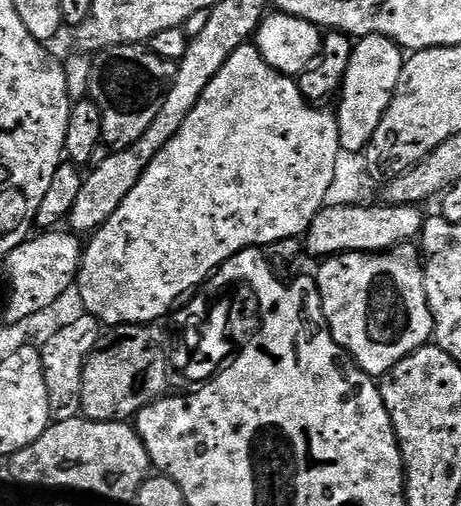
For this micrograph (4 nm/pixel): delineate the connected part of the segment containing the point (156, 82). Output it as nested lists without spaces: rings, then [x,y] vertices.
[[[120,43],[96,52],[88,98],[99,105],[99,113],[103,117],[101,138],[106,147],[122,151],[127,149],[127,145],[135,145],[135,141],[147,133],[163,105],[174,70],[170,60],[157,56],[148,46],[139,43]]]

